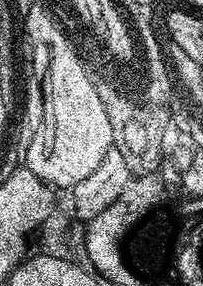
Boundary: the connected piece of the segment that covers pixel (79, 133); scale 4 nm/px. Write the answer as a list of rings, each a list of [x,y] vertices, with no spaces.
[[[62,28],[50,36],[50,96],[46,96],[46,124],[30,148],[30,164],[25,171],[32,173],[43,184],[54,188],[70,190],[84,179],[107,155],[106,144],[111,143],[108,115],[100,102],[95,77],[90,76],[84,61],[70,45],[71,37]]]

